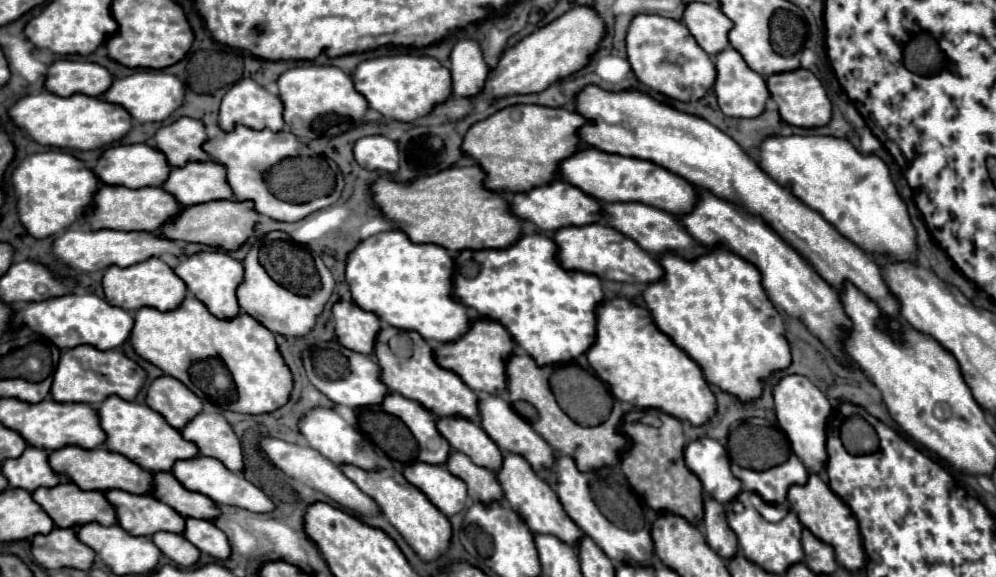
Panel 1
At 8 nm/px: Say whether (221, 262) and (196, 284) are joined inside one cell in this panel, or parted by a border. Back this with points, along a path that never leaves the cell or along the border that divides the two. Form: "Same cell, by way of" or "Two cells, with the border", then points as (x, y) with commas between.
Same cell, by way of (212, 275)

